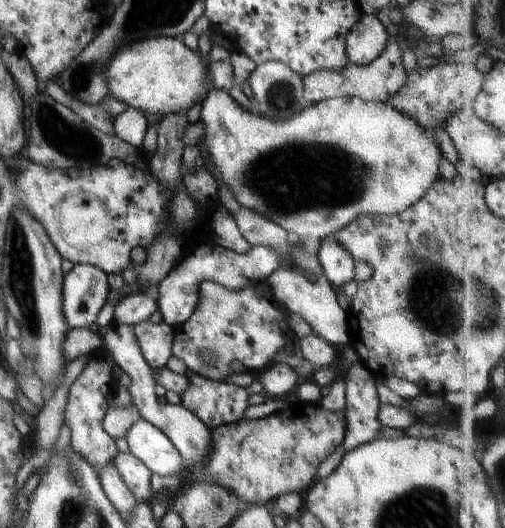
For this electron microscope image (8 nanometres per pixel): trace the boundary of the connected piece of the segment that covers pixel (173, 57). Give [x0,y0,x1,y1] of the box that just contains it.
[104,37,211,117]

